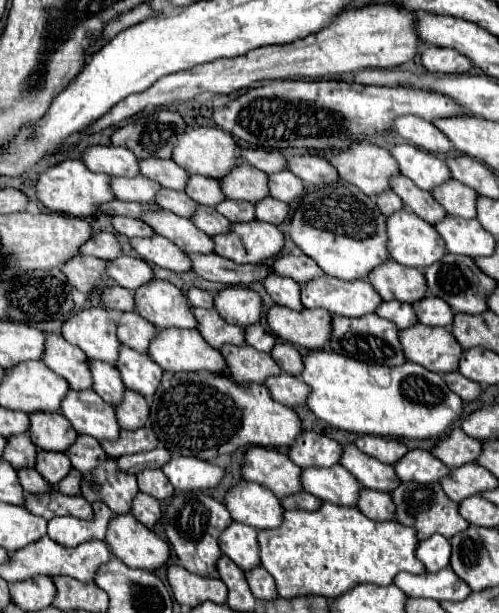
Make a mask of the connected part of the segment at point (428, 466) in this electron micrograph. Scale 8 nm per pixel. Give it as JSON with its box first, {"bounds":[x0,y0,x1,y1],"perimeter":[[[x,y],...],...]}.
{"bounds":[394,449,450,483],"perimeter":[[[412,449],[394,465],[398,477],[402,481],[416,481],[416,483],[436,483],[450,475],[450,469],[436,459],[430,451]]]}

